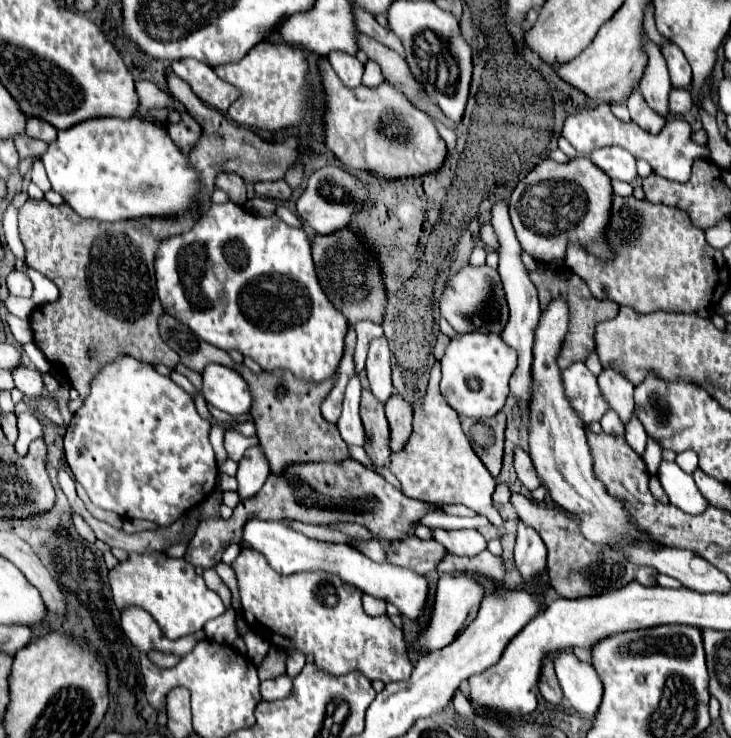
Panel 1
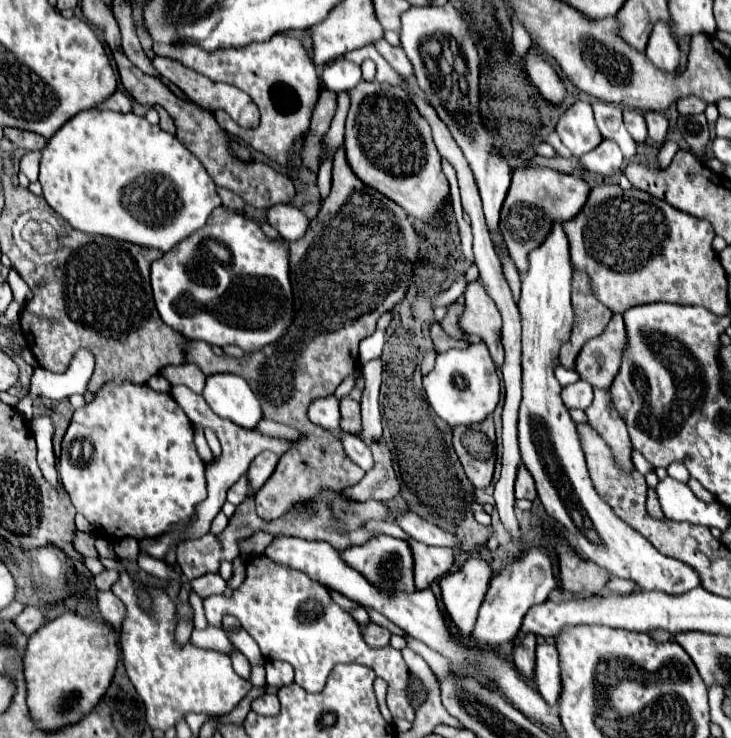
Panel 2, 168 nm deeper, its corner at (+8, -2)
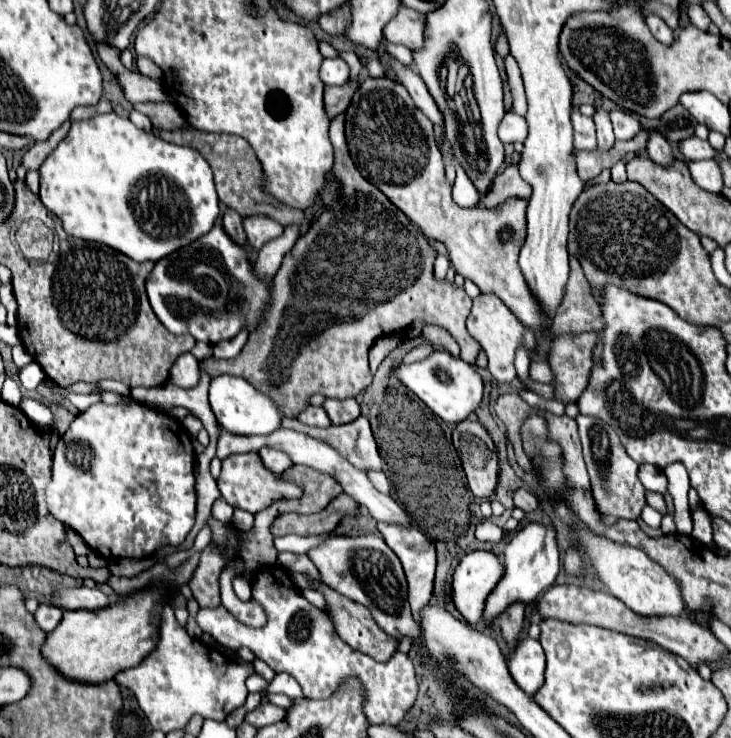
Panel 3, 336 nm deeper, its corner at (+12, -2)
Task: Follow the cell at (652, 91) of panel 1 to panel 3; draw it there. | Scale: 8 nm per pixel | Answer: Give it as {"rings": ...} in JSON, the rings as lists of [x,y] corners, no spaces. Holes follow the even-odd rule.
{"rings":[[[650,134],[650,138],[648,138],[648,156],[650,156],[650,160],[654,162],[654,164],[658,164],[658,166],[664,166],[664,168],[668,168],[668,166],[672,166],[672,162],[676,160],[676,156],[674,156],[674,150],[672,150],[672,146],[660,136],[660,134]]]}

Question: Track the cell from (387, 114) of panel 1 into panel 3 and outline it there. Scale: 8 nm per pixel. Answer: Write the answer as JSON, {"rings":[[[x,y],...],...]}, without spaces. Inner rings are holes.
{"rings":[[[366,78],[360,84],[360,90],[354,94],[348,110],[346,110],[346,140],[350,148],[350,156],[360,170],[360,174],[372,182],[378,190],[382,190],[392,204],[396,204],[410,222],[414,222],[428,238],[440,240],[446,244],[450,252],[452,266],[458,274],[472,280],[480,292],[496,294],[514,314],[520,318],[536,334],[542,334],[548,328],[548,320],[542,312],[542,306],[530,292],[524,274],[518,266],[518,252],[524,246],[526,238],[526,202],[520,198],[508,200],[502,210],[478,210],[478,208],[460,208],[452,202],[450,182],[446,180],[446,170],[442,162],[442,154],[434,142],[432,122],[424,116],[420,108],[412,102],[408,90],[400,86],[400,82],[390,78]]]}

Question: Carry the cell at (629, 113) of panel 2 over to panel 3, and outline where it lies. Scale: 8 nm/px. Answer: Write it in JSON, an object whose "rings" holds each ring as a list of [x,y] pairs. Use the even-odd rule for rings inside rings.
{"rings":[[[612,110],[610,112],[610,120],[614,124],[616,140],[630,140],[642,130],[640,122],[632,114],[628,114],[624,110]]]}

